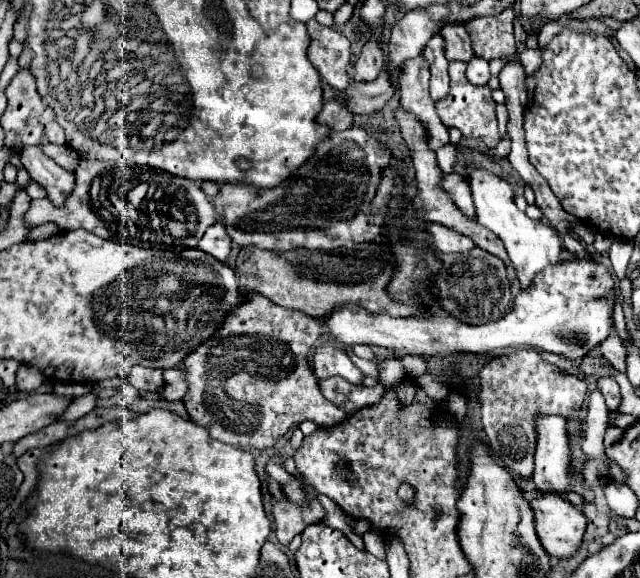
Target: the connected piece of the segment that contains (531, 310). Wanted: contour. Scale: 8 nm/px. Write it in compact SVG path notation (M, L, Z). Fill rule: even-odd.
M570 260L548 268L536 276L536 284L528 292L520 292L514 300L512 310L496 320L482 326L466 324L454 316L408 316L392 318L388 314L370 314L356 304L340 304L330 316L318 318L336 344L352 348L358 344L382 346L396 354L416 356L466 356L484 352L504 352L506 348L536 348L554 354L564 354L570 360L578 360L598 346L610 332L612 326L612 304L614 304L614 280L602 262Z

